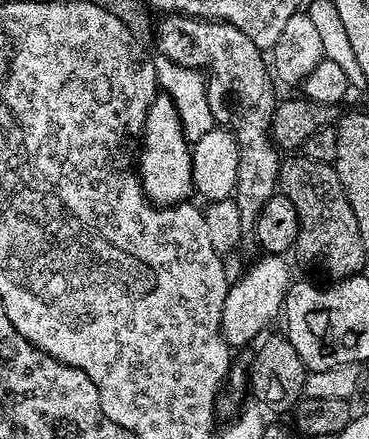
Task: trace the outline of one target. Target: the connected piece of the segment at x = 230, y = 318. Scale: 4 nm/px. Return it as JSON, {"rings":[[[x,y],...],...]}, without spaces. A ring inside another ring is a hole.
{"rings":[[[265,255],[253,268],[250,266],[240,278],[230,282],[227,301],[223,301],[221,318],[221,332],[229,342],[230,348],[247,346],[253,338],[256,340],[266,330],[264,327],[276,315],[278,317],[282,314],[291,284],[289,267],[284,263],[285,261],[280,255]]]}

